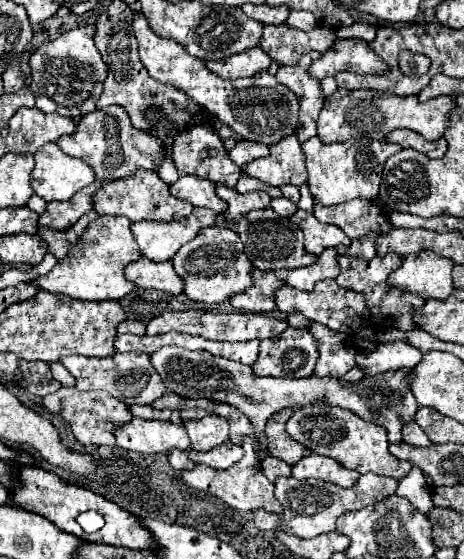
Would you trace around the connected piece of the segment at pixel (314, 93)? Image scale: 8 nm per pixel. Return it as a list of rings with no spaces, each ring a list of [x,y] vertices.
[[[302,55],[300,63],[296,65],[280,65],[276,79],[284,87],[288,87],[292,93],[296,93],[300,101],[300,121],[296,135],[304,143],[310,137],[316,135],[316,119],[324,105],[324,97],[320,93],[320,81],[316,81],[312,75],[308,75],[308,65],[312,63],[310,55]]]

